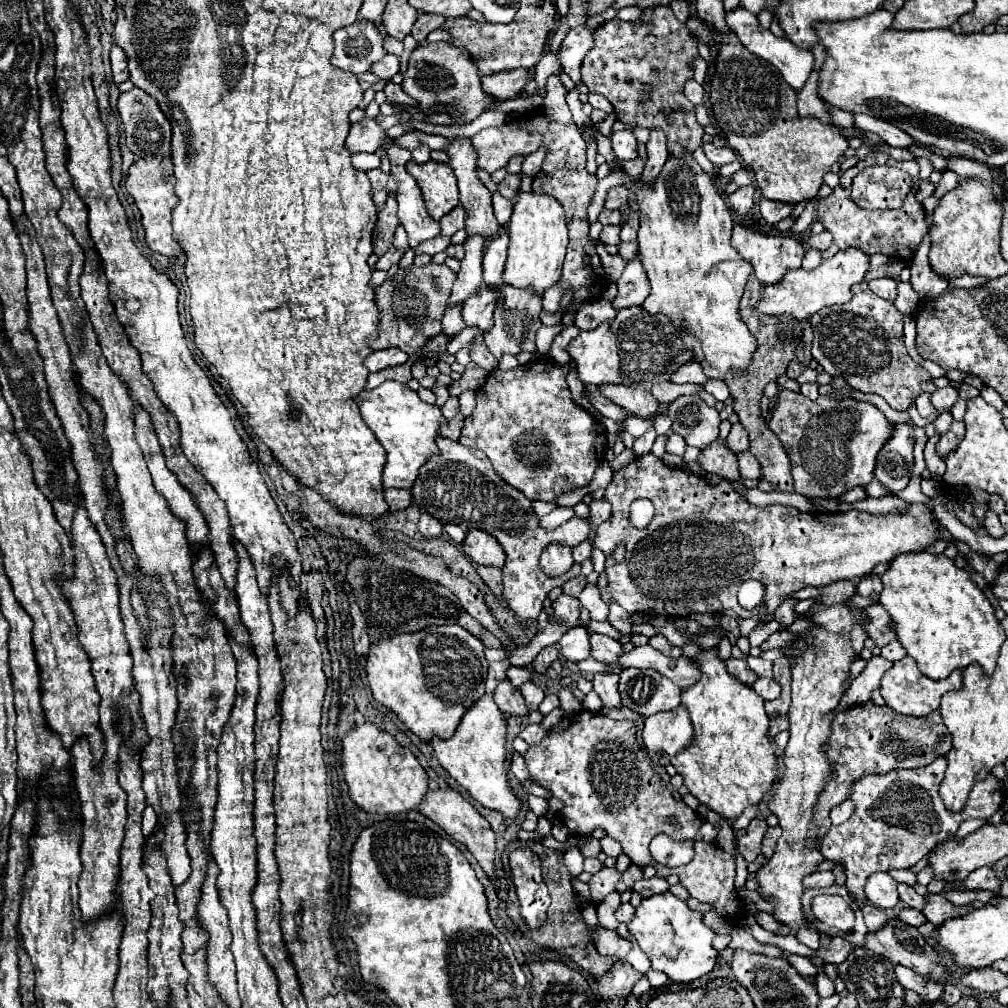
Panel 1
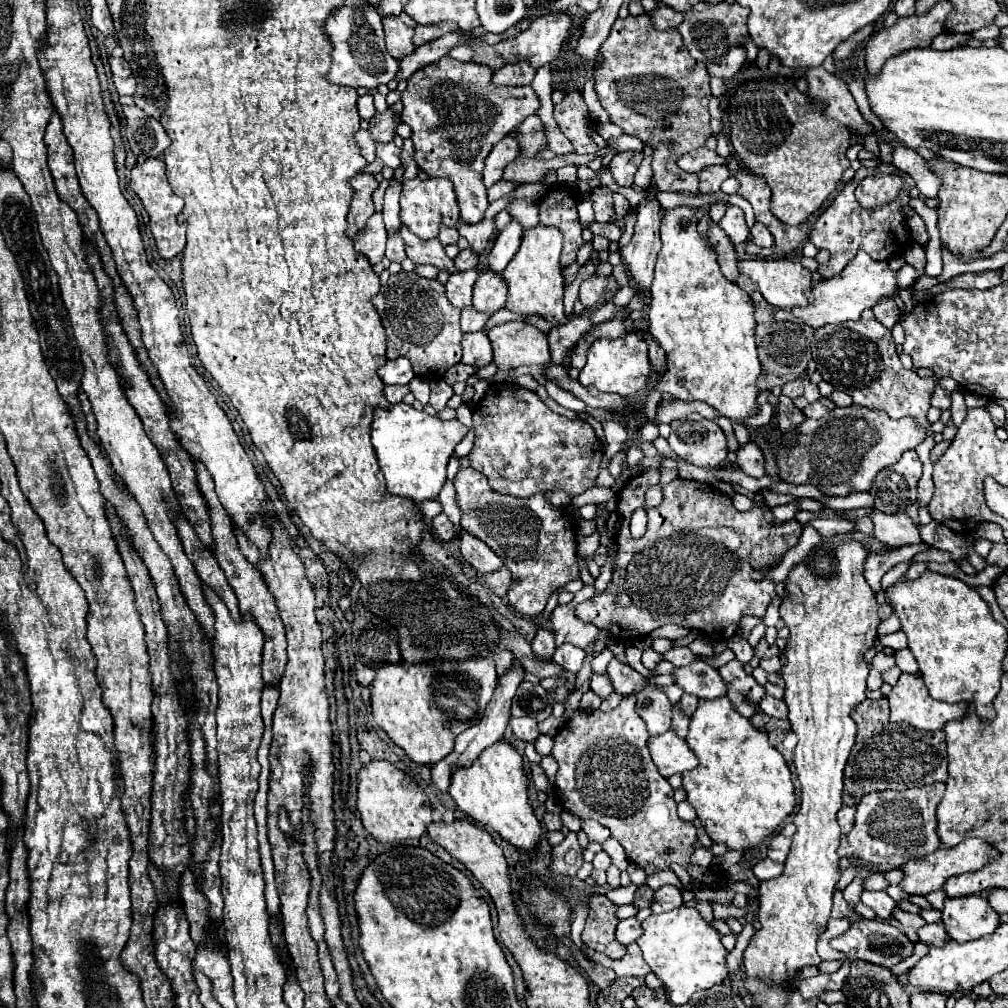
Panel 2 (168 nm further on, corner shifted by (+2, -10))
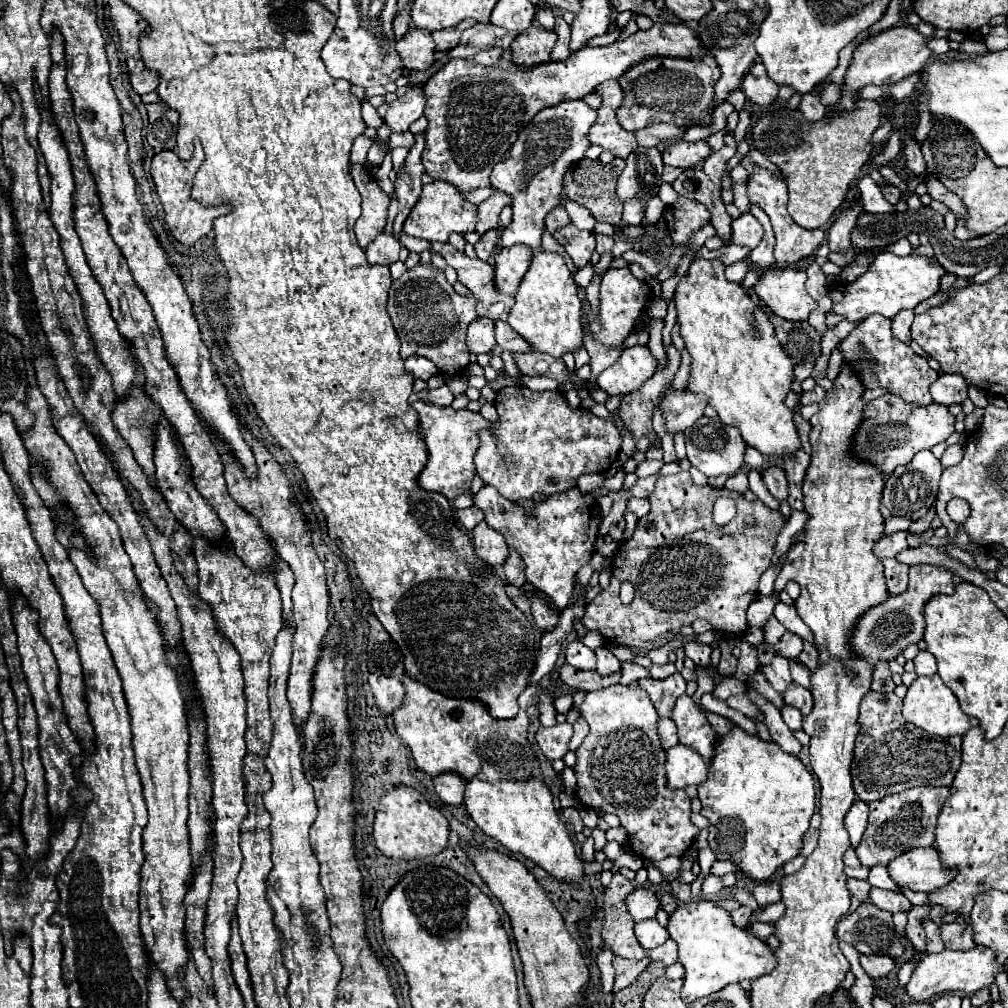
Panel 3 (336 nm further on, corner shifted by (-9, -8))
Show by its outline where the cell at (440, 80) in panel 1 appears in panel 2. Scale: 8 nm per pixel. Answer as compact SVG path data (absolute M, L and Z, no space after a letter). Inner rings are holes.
M445 56L441 62L417 70L401 96L401 122L413 130L417 166L431 178L443 176L453 182L461 220L469 224L479 222L489 206L483 186L483 162L489 150L541 106L531 86L495 86L491 76L489 66Z

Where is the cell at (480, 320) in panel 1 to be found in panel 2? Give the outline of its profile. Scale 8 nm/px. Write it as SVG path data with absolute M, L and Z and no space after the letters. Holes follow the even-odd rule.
M489 268L481 270L473 288L473 306L477 306L477 310L481 312L495 314L505 306L505 300L507 300L507 282L503 274L495 274Z

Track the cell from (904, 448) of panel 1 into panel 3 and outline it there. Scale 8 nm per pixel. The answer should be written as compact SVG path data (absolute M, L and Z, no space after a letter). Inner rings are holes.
M930 450L918 452L912 458L910 464L896 468L892 472L892 476L886 480L882 502L892 512L892 516L904 516L904 518L910 518L910 520L918 520L936 502L940 476L942 476L942 464L940 464L940 460Z

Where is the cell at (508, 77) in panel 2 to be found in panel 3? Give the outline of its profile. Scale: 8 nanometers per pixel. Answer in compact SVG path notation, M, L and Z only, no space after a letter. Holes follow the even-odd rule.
M530 26L512 42L512 62L518 68L534 68L550 60L550 52L556 42L556 32L542 26Z

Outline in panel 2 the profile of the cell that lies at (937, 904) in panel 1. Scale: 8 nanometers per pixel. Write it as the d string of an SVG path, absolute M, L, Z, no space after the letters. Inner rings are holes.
M983 896L945 898L943 922L949 936L959 944L993 934L1001 924L999 914Z

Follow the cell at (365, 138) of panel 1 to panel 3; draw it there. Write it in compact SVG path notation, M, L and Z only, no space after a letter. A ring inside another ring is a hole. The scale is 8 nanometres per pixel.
M408 86L408 92L388 104L388 112L384 116L384 124L392 132L408 132L410 124L416 122L424 114L424 92L422 86Z

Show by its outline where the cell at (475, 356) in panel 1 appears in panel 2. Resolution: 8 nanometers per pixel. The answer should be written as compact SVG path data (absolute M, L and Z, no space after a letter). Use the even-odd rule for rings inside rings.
M483 330L463 334L461 348L463 348L463 358L461 358L463 364L487 366L493 360L491 342L489 342L489 338L487 338L487 334Z

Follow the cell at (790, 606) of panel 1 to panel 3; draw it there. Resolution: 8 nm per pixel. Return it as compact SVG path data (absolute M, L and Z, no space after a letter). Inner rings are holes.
M804 640L804 650L802 650L802 654L798 656L798 660L812 670L812 666L816 666L816 660L818 660L818 652L816 652L814 644L810 644L808 640Z

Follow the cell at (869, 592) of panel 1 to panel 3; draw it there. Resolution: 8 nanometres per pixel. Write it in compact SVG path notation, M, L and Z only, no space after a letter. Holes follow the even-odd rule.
M896 532L892 536L882 536L876 544L874 544L874 556L878 560L886 560L886 558L896 558L900 552L908 550L908 542L906 542L906 532Z

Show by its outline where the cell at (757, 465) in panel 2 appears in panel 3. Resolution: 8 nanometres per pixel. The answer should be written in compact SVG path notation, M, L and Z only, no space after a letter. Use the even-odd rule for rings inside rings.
M768 466L762 472L762 482L766 484L766 488L770 490L770 494L776 500L786 500L788 498L788 484L786 484L784 470L780 466Z

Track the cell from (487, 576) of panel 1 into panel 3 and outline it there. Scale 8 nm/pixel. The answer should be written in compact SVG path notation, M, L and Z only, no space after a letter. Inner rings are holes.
M510 552L510 556L506 558L504 574L506 574L506 580L516 588L522 588L522 584L526 582L526 578L524 578L524 562L522 562L520 556L516 556L516 552Z

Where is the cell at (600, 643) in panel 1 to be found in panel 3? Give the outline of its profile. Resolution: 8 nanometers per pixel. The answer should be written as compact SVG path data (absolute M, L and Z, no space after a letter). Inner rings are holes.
M680 672L664 678L664 680L654 680L654 678L638 680L638 686L644 688L650 694L650 698L652 698L652 702L654 702L660 716L670 716L672 704L680 696L680 684L682 684L682 694L684 694L686 680L682 678Z

